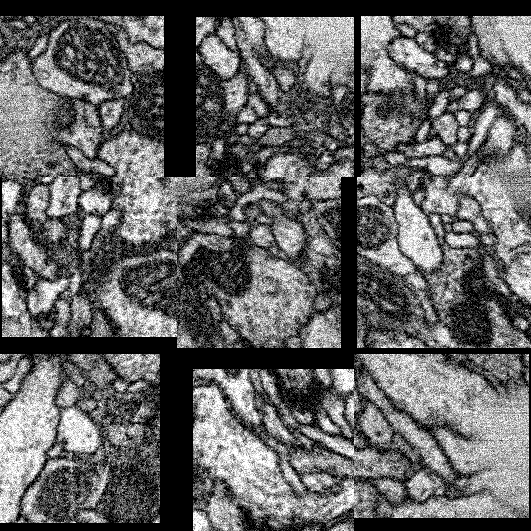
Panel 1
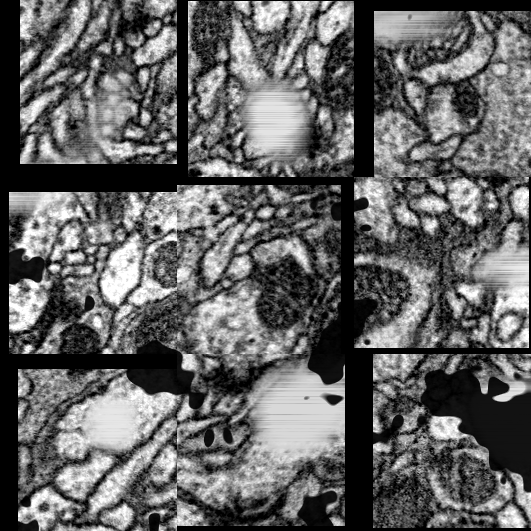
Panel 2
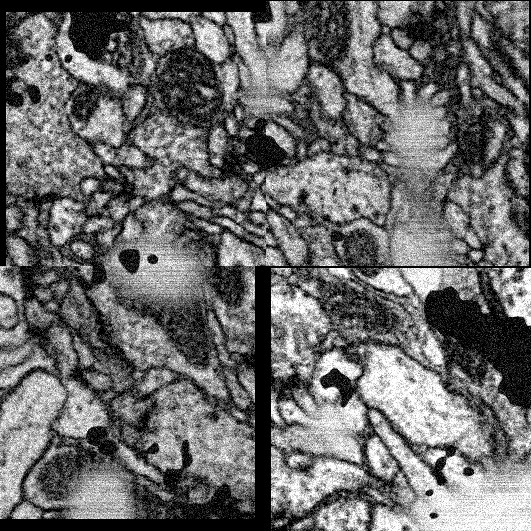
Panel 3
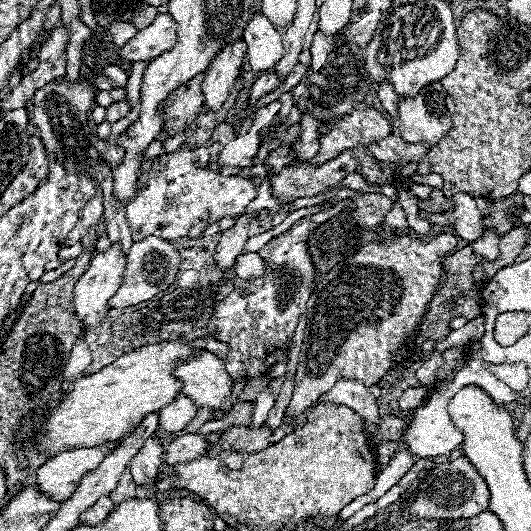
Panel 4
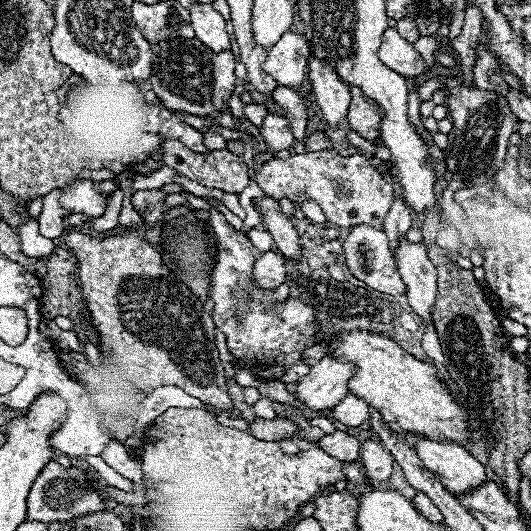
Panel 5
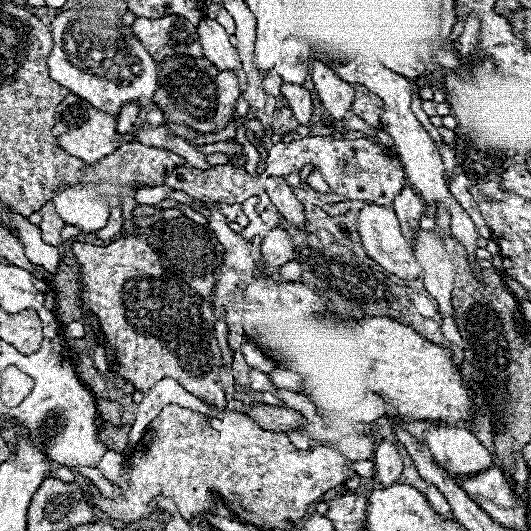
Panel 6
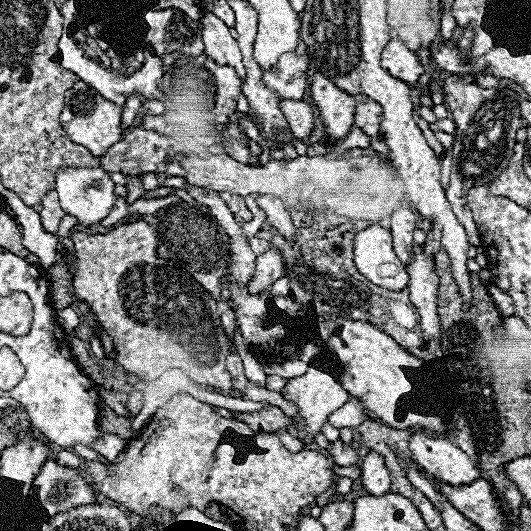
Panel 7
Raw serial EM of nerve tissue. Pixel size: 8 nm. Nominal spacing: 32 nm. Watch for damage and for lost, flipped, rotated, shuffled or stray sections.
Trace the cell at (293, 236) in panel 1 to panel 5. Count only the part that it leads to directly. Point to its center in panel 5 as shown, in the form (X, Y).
(287, 240)

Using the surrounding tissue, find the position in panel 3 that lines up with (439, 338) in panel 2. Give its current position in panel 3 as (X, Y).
(76, 324)

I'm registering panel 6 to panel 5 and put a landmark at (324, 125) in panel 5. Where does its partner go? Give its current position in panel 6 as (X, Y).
(327, 114)

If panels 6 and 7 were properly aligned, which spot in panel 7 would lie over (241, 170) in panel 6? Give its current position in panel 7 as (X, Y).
(242, 163)

